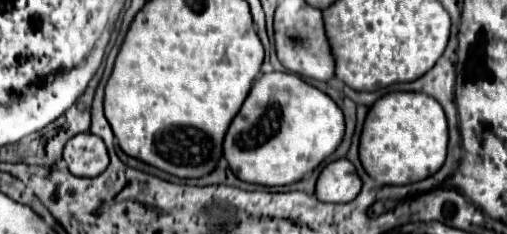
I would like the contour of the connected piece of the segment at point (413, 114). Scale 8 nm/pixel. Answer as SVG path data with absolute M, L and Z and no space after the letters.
M396 91L380 97L370 107L360 137L360 161L374 181L408 185L434 175L444 165L446 145L448 123L442 105L426 93Z

